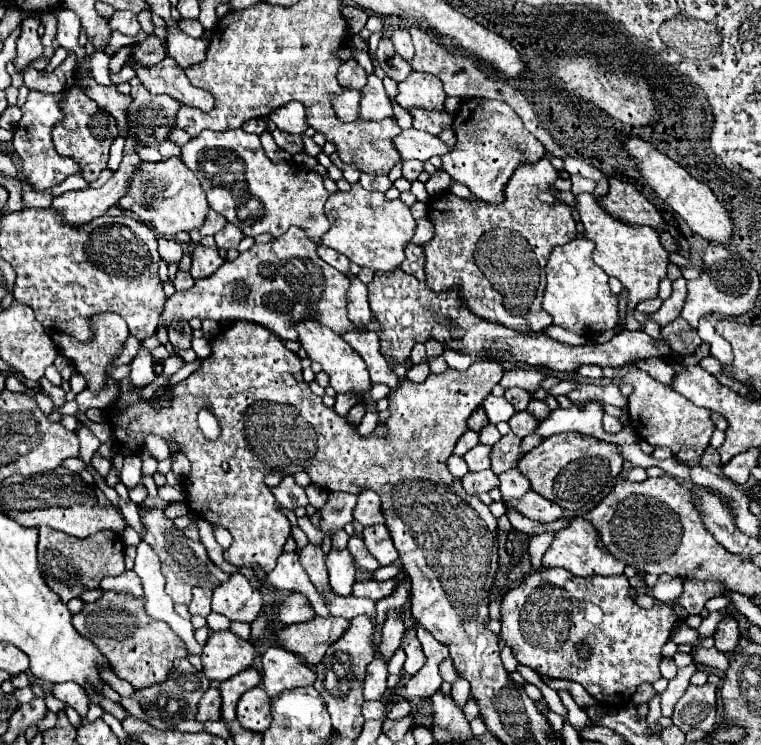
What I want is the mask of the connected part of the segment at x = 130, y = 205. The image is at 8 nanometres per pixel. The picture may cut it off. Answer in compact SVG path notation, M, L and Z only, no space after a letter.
M169 158L159 164L143 162L143 168L139 168L139 172L135 172L135 178L131 180L131 192L123 196L119 206L123 210L133 212L143 224L153 228L157 236L165 238L173 238L181 230L191 232L193 228L201 228L205 214L209 210L199 180L183 164L181 158Z

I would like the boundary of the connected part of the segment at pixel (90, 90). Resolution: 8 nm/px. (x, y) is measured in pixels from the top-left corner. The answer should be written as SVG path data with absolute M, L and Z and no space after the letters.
M83 78L79 82L79 88L99 104L99 108L111 112L119 124L119 130L123 132L123 124L127 124L127 114L125 114L125 108L129 104L129 96L125 94L119 94L115 86L99 86L95 84L95 80L91 78Z

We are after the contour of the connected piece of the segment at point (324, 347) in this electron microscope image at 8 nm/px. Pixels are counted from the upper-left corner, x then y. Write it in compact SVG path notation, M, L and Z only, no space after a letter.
M301 320L295 326L297 334L299 334L299 342L305 348L307 356L313 362L319 362L323 366L323 370L331 376L331 386L337 392L357 392L357 394L365 394L371 388L371 380L369 380L369 372L367 366L363 362L363 358L333 330L329 330L327 326L321 326L315 320Z

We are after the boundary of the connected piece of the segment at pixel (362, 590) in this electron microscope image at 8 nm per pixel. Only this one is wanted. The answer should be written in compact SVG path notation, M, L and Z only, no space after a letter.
M367 580L367 582L355 582L353 586L353 596L363 596L363 598L371 598L371 600L381 600L387 598L395 592L395 584L397 580Z

